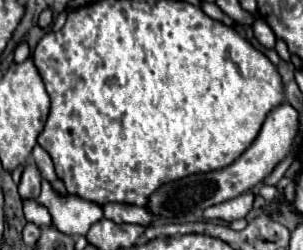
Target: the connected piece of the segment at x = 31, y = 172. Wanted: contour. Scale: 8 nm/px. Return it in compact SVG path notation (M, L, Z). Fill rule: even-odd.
M31 163L31 165L25 167L25 171L21 175L21 181L19 181L21 201L37 199L39 197L39 189L41 189L41 175L39 175L37 167Z

